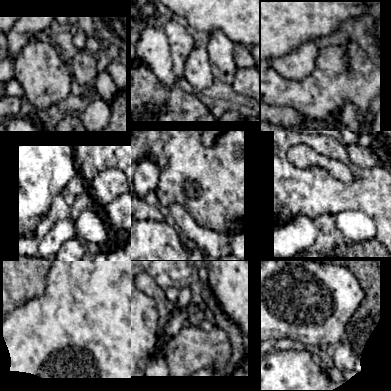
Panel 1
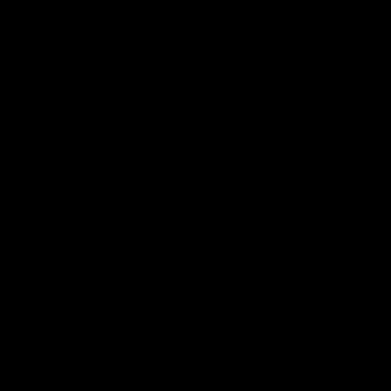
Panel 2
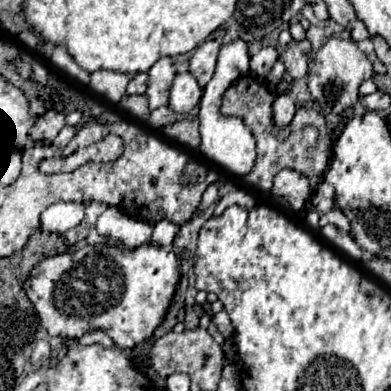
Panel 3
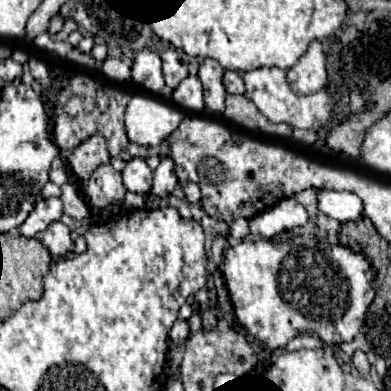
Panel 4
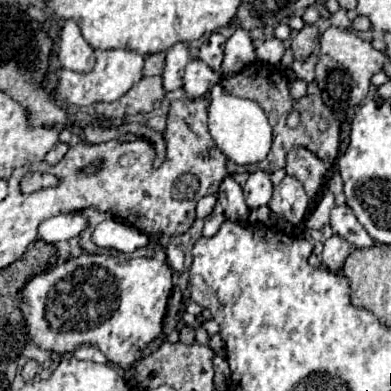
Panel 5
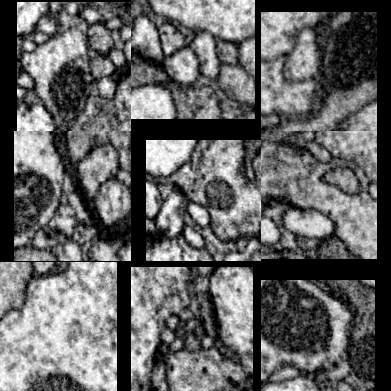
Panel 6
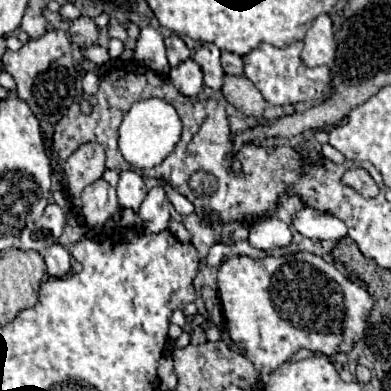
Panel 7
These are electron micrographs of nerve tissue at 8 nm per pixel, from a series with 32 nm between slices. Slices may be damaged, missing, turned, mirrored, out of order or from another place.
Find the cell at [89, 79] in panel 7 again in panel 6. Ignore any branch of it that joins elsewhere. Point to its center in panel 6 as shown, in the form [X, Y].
[107, 88]

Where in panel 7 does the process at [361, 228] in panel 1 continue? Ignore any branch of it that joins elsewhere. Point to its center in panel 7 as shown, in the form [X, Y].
[312, 224]

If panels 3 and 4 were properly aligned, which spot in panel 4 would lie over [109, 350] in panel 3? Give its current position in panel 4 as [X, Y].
[291, 350]

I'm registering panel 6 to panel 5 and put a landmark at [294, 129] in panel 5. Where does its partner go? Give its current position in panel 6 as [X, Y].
[112, 130]

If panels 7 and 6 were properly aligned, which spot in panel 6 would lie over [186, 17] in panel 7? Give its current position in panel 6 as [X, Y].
[179, 5]

